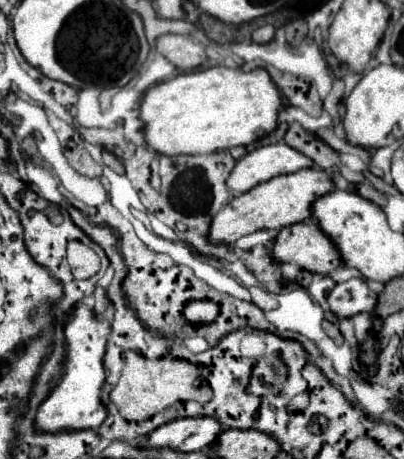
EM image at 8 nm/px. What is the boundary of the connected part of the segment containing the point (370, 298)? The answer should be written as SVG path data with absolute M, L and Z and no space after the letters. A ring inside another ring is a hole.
M349 279L331 289L327 303L339 319L347 319L363 311L373 311L377 305L377 295L369 291L363 279Z

